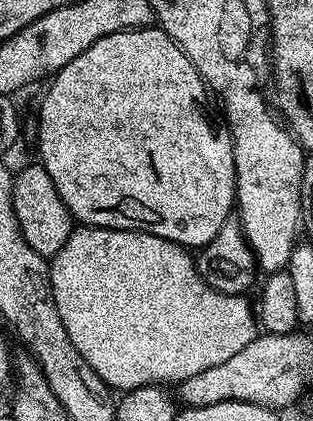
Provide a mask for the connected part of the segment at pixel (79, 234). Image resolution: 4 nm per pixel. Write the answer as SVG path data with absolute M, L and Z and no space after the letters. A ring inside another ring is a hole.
M79 227L72 232L71 238L57 251L55 257L50 258L51 270L51 294L57 303L57 311L61 315L61 323L65 323L65 331L69 331L69 339L73 339L73 347L81 351L85 363L97 371L97 375L103 380L103 384L112 390L126 391L145 387L146 385L166 386L167 381L178 383L189 379L189 375L198 375L209 367L217 367L217 363L225 363L237 351L249 347L249 343L257 335L257 313L246 300L246 296L237 293L219 293L213 287L205 283L205 279L199 273L196 258L184 246L173 243L169 239L161 239L161 235L153 235L136 229L96 229L94 227Z

